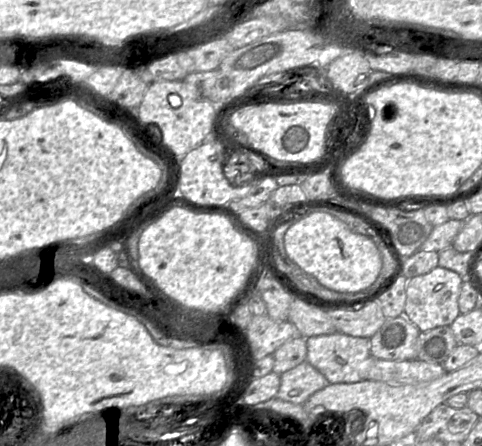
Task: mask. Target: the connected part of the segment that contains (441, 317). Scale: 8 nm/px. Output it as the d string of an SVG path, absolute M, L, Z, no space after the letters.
M437 266L426 274L408 279L403 315L420 332L439 326L451 325L460 314L458 299L462 283L463 279L458 273L440 266Z

